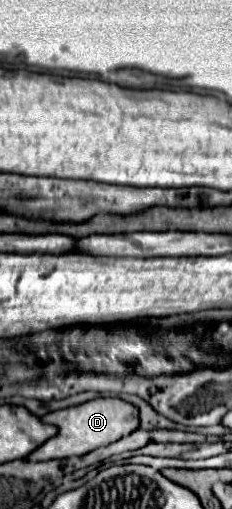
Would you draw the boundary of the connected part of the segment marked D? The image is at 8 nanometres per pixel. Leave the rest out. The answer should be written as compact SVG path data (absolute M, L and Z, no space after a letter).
M99 397L99 399L81 403L81 405L75 405L75 407L67 407L67 409L61 409L61 411L47 413L43 417L43 421L51 423L51 425L57 425L59 433L53 439L49 439L47 443L43 443L27 459L47 461L47 459L59 459L59 457L85 455L85 453L89 453L97 447L119 441L121 437L133 433L139 427L139 409L135 405L123 401L123 399L103 399L103 397Z

